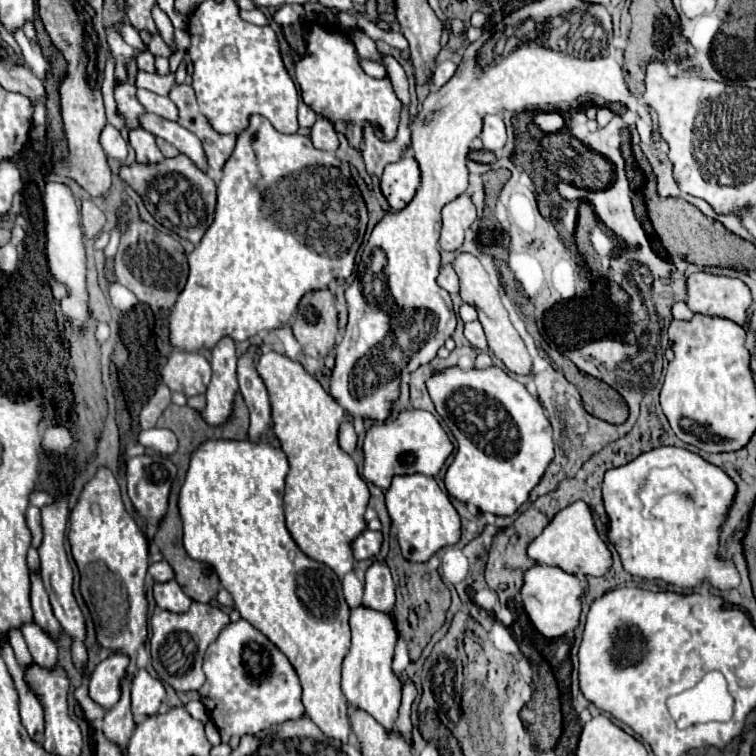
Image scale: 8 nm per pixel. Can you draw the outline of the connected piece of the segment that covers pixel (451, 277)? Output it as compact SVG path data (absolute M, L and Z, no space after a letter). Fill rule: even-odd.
M444 265L442 269L440 269L440 275L438 275L438 285L442 287L442 289L446 289L448 293L458 293L458 277L456 273L454 273L454 269L452 269L452 265Z

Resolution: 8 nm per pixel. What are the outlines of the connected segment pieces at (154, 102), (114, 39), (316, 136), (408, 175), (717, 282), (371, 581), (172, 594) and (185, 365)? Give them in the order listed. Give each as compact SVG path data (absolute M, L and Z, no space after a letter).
M138 89L136 91L136 97L140 101L140 105L150 111L150 113L156 113L164 119L170 119L170 121L176 121L178 117L178 109L176 105L168 99L168 97L162 97L162 95L156 95L152 91L146 91L146 89Z
M116 27L108 29L108 47L116 59L116 81L126 81L126 71L124 71L124 63L134 55L134 47L130 47L120 33L116 31Z
M320 117L314 123L310 139L312 139L316 149L326 149L326 151L332 151L332 153L338 149L338 135L334 131L334 125L324 117Z
M406 153L398 163L390 163L384 167L380 179L380 191L394 211L404 209L412 201L418 185L420 185L420 171L412 153Z
M698 271L686 279L686 305L694 313L718 315L746 325L752 293L742 279Z
M374 559L366 571L366 591L362 603L388 613L394 609L394 581L384 559Z
M166 581L166 583L154 583L154 599L160 609L182 613L190 607L192 599L180 589L176 581Z
M172 351L166 365L160 371L162 383L170 387L170 391L180 391L186 397L204 395L206 385L210 383L212 367L210 361L200 353L182 353Z

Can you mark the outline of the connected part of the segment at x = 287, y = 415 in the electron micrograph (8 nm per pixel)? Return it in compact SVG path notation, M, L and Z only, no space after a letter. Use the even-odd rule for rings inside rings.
M262 353L256 371L264 377L270 395L272 433L276 433L290 463L284 490L286 527L296 545L310 559L328 565L336 575L344 575L354 567L348 543L364 531L364 511L370 501L366 481L358 475L352 457L344 453L338 443L344 409L302 367L302 363L292 361L282 353Z

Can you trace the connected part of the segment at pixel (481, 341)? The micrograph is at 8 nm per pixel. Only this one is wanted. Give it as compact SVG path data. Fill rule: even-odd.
M478 321L464 323L464 335L466 335L466 339L470 341L472 347L478 347L478 349L486 349L488 347L484 331L482 331L482 325Z

